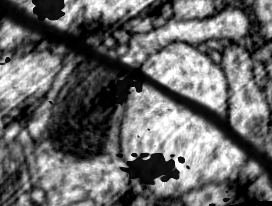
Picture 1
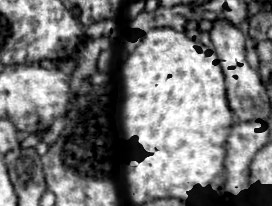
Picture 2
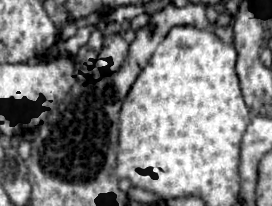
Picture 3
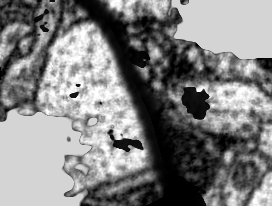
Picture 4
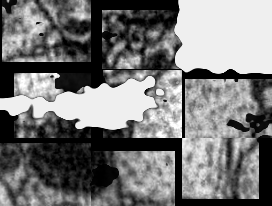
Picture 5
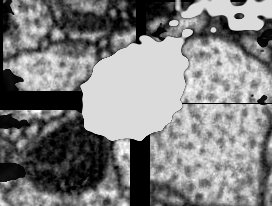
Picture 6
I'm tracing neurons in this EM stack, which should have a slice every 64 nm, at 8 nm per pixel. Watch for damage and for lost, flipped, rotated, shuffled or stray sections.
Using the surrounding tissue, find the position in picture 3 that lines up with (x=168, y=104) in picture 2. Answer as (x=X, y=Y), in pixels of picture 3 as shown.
(x=188, y=107)

